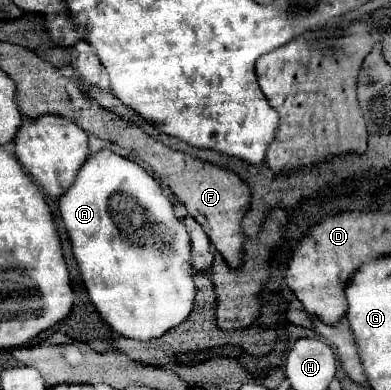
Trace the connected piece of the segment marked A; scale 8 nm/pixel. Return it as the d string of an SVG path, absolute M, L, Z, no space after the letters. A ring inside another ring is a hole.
M98 150L80 166L76 182L60 196L58 210L68 230L83 285L112 330L126 338L150 340L188 318L194 304L194 266L190 260L188 234L172 214L170 198L144 168L112 150Z

